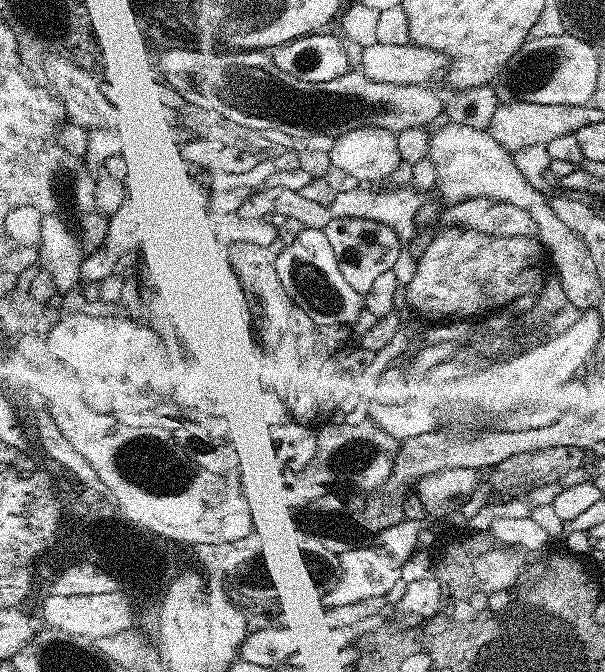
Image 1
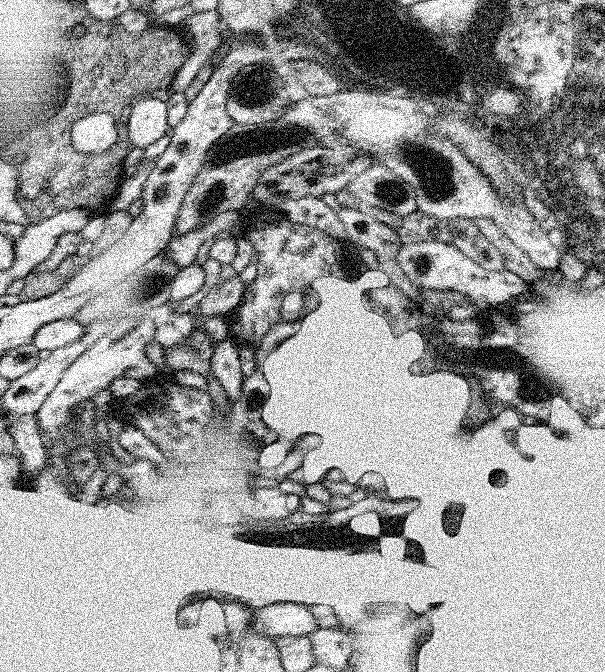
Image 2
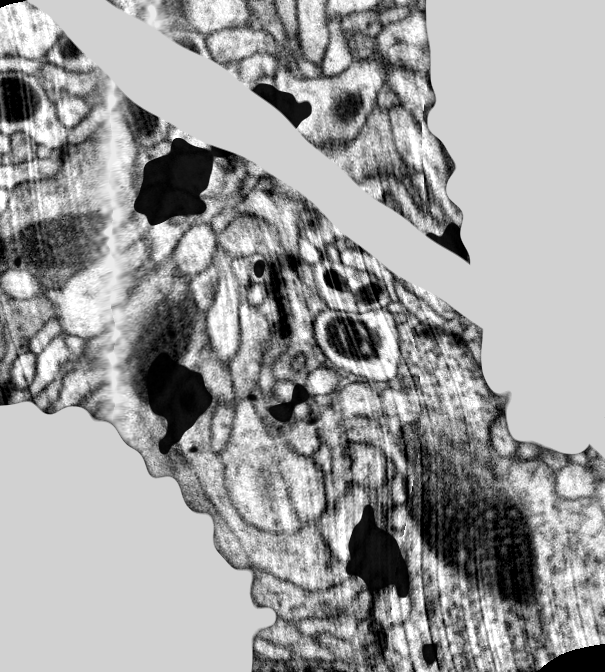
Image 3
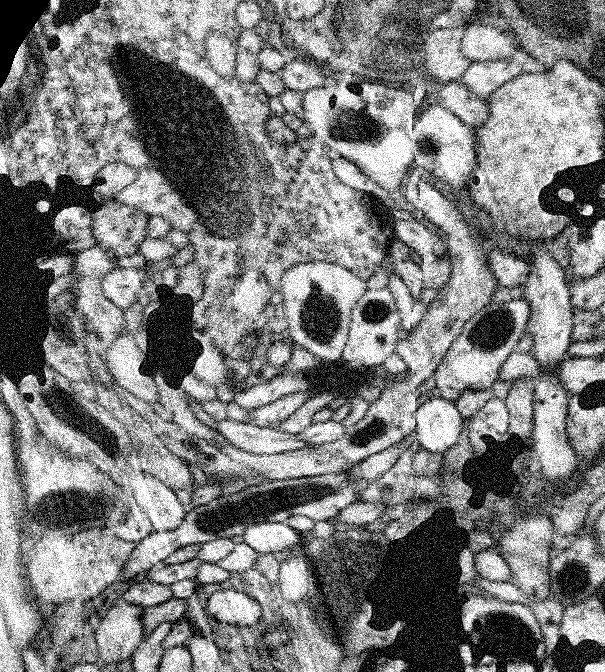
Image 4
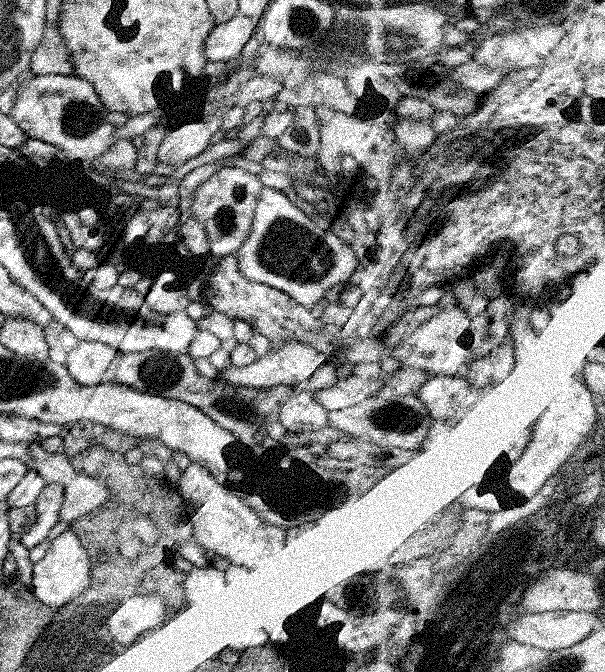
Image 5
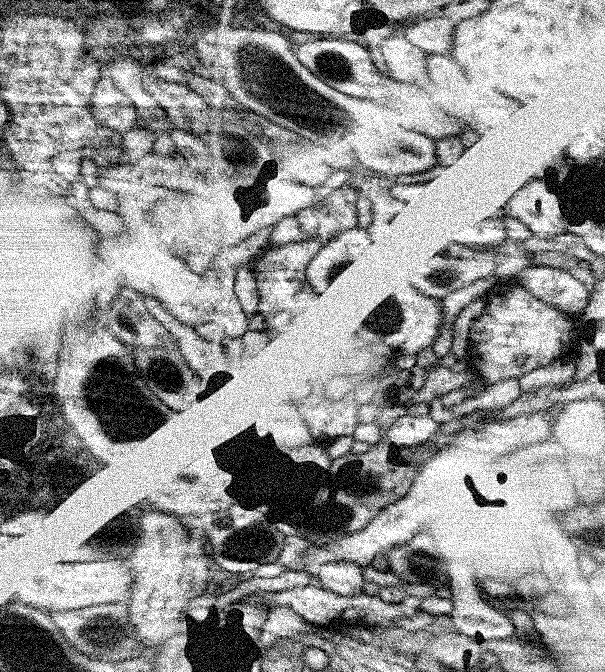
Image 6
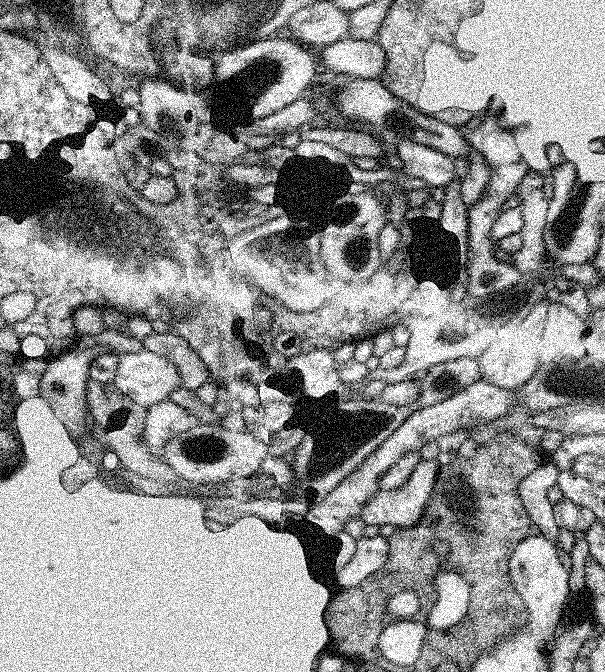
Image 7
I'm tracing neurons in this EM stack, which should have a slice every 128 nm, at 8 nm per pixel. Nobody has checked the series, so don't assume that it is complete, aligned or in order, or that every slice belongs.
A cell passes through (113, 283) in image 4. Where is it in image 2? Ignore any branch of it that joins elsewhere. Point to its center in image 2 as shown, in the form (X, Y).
(440, 266)

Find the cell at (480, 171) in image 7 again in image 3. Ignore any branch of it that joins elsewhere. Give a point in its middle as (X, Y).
(374, 149)

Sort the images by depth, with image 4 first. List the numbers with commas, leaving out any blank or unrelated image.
4, 3, 7, 5, 2, 1, 6

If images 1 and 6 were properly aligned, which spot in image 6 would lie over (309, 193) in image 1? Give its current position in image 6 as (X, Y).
(336, 186)

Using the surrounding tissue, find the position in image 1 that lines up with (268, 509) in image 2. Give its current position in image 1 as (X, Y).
(377, 154)

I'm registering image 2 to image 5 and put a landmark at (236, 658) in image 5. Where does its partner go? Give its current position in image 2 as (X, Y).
(136, 102)

